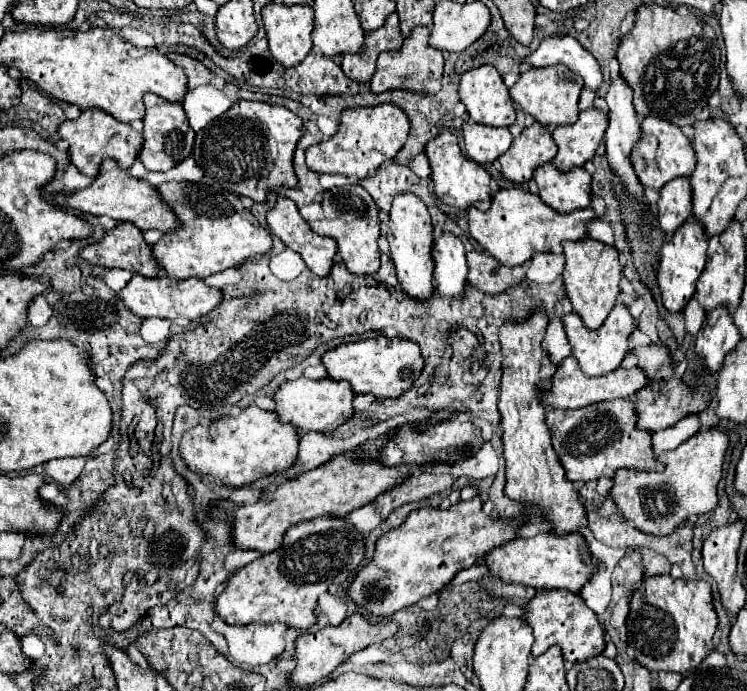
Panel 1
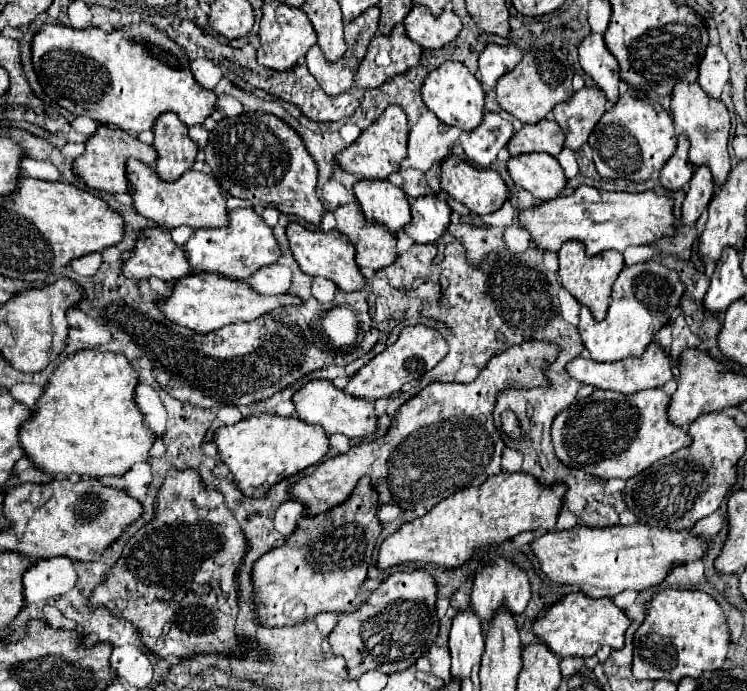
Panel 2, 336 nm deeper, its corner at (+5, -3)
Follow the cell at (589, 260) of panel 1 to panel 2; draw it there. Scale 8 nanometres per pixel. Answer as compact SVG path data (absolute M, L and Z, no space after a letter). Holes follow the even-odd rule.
M564 242L562 248L558 250L558 258L560 258L560 282L562 286L584 306L590 308L594 320L604 320L606 310L608 310L608 302L610 302L610 290L614 280L618 278L618 274L624 268L624 258L620 252L616 250L606 250L600 252L596 256L586 256L584 254L584 244L580 242Z

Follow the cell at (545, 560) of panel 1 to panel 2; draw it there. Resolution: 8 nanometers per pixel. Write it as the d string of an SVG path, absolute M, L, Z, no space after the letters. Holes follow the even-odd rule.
M646 524L632 526L606 526L588 528L576 526L562 532L546 532L530 542L534 556L540 562L542 572L558 584L580 588L586 596L604 598L616 596L622 590L646 590L658 586L672 564L700 560L708 550L708 540L698 540L688 530L660 530Z

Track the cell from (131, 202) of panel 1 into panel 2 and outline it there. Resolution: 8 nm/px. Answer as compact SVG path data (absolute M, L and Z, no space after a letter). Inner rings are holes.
M128 160L126 162L126 176L128 184L132 188L132 200L138 214L144 218L156 222L164 230L172 230L178 226L190 226L190 228L220 228L228 224L228 210L226 210L226 198L220 194L220 186L212 176L188 170L174 182L164 182L156 176L156 172L138 162Z

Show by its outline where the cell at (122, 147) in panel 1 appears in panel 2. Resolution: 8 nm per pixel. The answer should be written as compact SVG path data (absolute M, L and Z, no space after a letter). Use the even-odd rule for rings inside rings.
M98 124L96 132L86 140L86 150L74 160L74 172L84 180L88 188L94 190L106 190L110 194L114 192L130 192L128 180L126 180L126 160L136 158L144 164L154 164L156 162L156 150L150 144L142 144L138 138L130 136L124 130L116 130L104 124Z

